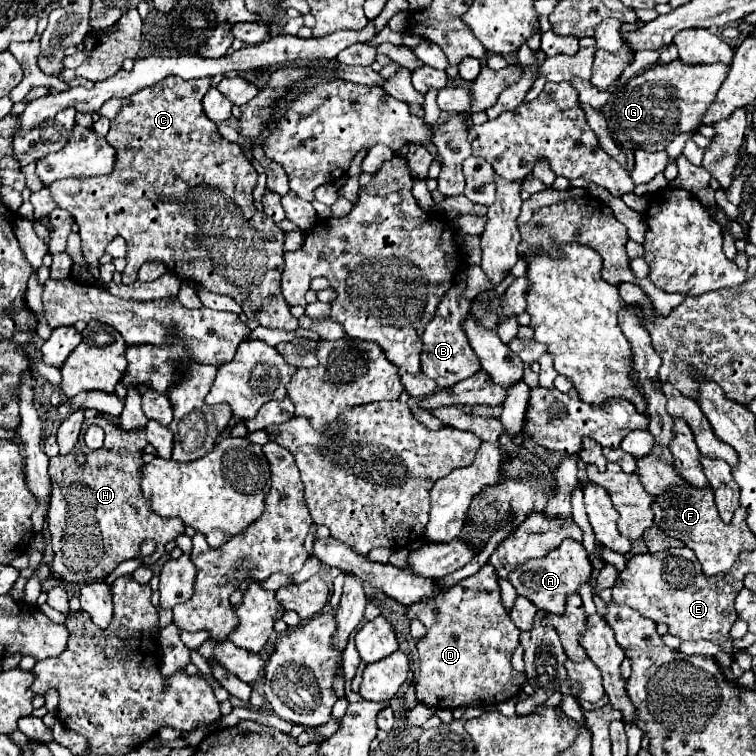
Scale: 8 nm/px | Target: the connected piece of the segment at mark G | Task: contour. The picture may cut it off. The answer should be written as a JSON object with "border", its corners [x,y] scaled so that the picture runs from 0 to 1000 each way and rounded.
{"border":[[[893,78],[835,102],[821,118],[808,123],[808,131],[798,144],[811,187],[832,200],[877,200],[896,179],[922,171],[925,155],[938,144],[962,94],[964,86],[909,86],[901,78]]]}

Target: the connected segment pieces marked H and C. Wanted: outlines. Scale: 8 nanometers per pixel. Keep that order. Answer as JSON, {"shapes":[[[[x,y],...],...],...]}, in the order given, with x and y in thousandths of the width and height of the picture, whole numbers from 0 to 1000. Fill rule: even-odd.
{"shapes":[[[[128,549],[123,554],[110,557],[110,567],[118,562],[131,562],[139,570],[139,591],[123,597],[112,591],[107,583],[99,591],[99,599],[91,602],[78,602],[65,610],[65,628],[70,636],[70,655],[67,655],[67,668],[65,668],[65,708],[67,708],[67,721],[70,721],[70,745],[67,745],[67,761],[73,766],[81,766],[86,771],[123,771],[134,769],[139,761],[144,761],[160,742],[165,739],[181,739],[184,737],[184,721],[189,713],[202,713],[208,718],[208,729],[200,737],[192,737],[192,747],[208,745],[216,731],[218,721],[224,716],[231,716],[239,705],[245,705],[245,694],[239,687],[216,687],[205,684],[200,676],[200,663],[189,657],[184,639],[187,639],[187,594],[194,589],[192,570],[179,570],[179,573],[165,573],[155,562],[147,562],[142,557],[142,549]],[[112,599],[115,612],[110,618],[102,618],[99,602]]],[[[218,102],[210,112],[176,123],[171,136],[163,139],[147,160],[147,173],[142,179],[147,194],[155,200],[152,224],[134,234],[73,239],[67,245],[67,258],[75,274],[94,279],[104,298],[115,348],[131,348],[131,340],[149,313],[160,311],[165,316],[168,352],[161,361],[163,377],[181,372],[184,354],[192,345],[213,345],[229,364],[242,364],[255,377],[311,396],[327,422],[337,422],[356,435],[390,438],[396,425],[382,414],[382,403],[372,390],[374,306],[358,287],[335,274],[332,253],[340,242],[340,226],[319,192],[292,181],[287,165],[269,149],[266,131],[276,118],[276,102],[258,107]]]]}

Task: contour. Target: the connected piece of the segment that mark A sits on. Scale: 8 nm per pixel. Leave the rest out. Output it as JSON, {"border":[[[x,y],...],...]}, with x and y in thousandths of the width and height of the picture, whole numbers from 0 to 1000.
{"border":[[[747,713],[739,724],[726,729],[716,739],[700,739],[687,753],[676,755],[673,771],[681,776],[684,787],[697,790],[710,806],[721,811],[742,813],[747,808],[747,795],[753,784],[763,784],[769,771],[779,769],[782,763],[782,745],[776,739],[776,729],[761,713]]]}

